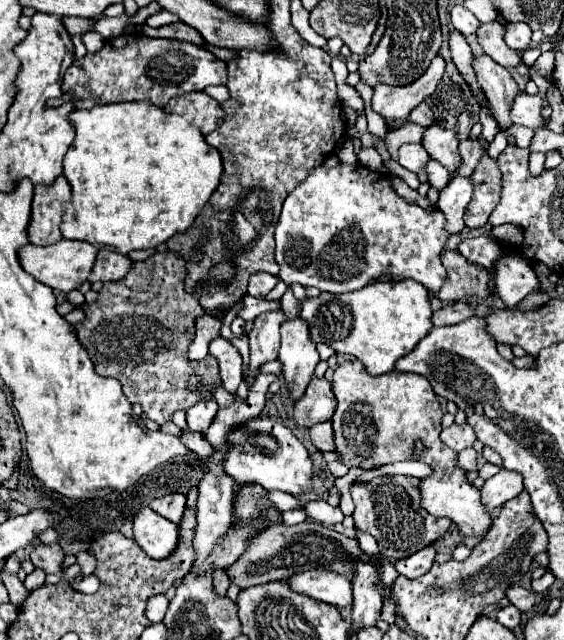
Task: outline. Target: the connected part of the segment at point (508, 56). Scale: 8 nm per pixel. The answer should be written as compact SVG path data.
M499 21L483 23L477 29L477 41L493 61L497 61L507 69L517 67L521 63L521 53L509 49L507 43L503 41L503 35L505 35L505 27Z

